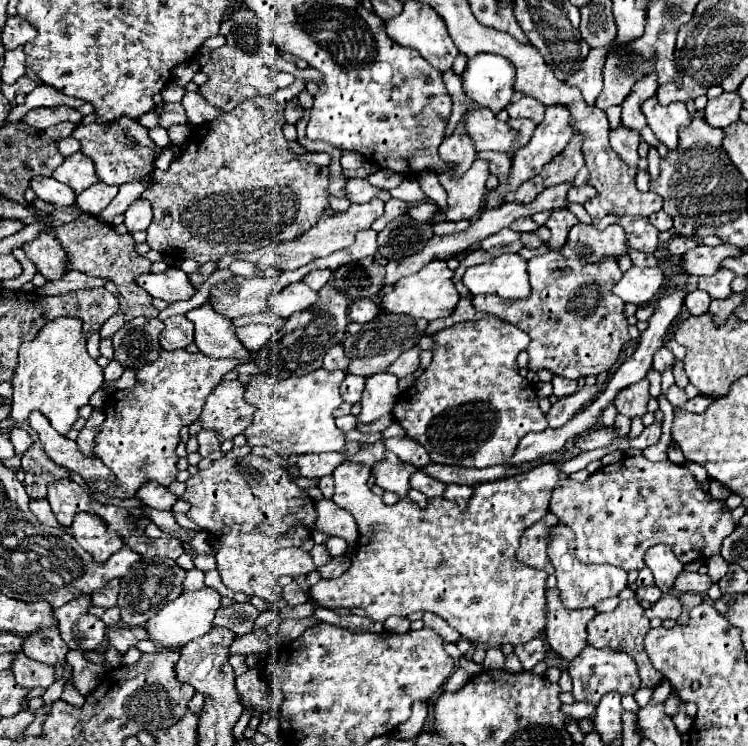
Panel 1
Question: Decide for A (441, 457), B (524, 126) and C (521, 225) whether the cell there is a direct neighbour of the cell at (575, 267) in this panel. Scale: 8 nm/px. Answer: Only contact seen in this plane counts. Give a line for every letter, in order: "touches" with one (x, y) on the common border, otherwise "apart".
A: touches (513, 325)
B: apart
C: apart

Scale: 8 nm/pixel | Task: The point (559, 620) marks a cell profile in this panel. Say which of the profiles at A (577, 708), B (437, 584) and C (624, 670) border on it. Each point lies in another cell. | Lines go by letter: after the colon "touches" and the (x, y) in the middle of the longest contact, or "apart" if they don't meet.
A: apart
B: touches (546, 610)
C: touches (579, 652)

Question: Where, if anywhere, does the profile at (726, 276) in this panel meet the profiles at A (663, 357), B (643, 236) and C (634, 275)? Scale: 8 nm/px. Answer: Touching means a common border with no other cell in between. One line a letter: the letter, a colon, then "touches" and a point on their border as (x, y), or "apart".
A: apart
B: apart
C: apart

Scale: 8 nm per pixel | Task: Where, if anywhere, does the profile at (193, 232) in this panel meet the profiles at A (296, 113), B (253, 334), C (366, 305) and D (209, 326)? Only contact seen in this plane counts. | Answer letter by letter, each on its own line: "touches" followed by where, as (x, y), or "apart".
A: touches (283, 114)
B: apart
C: apart
D: apart

